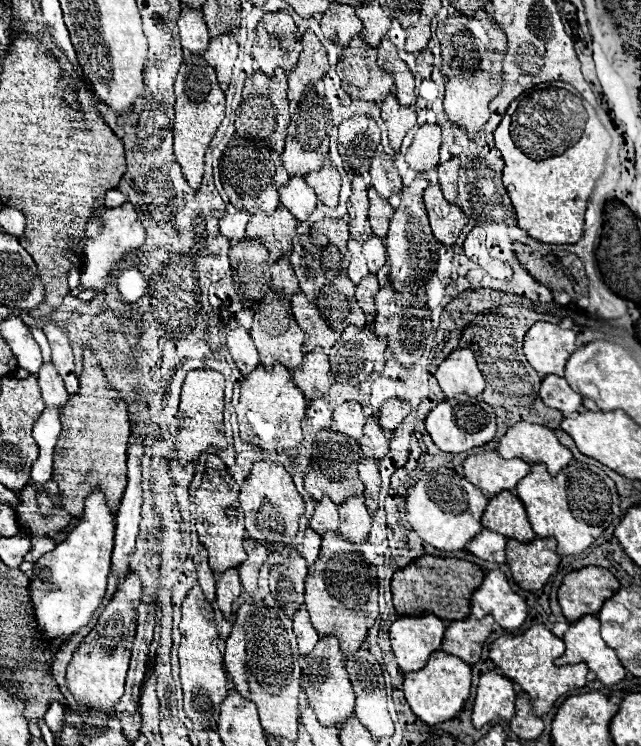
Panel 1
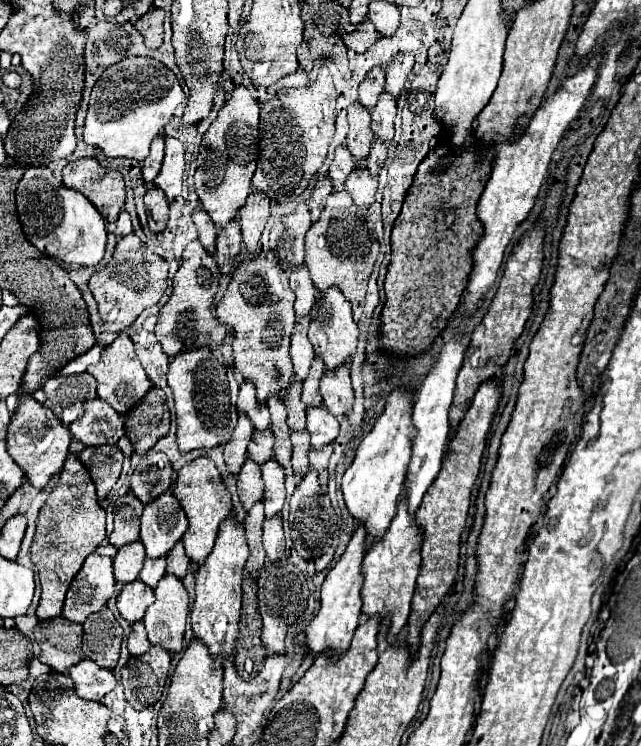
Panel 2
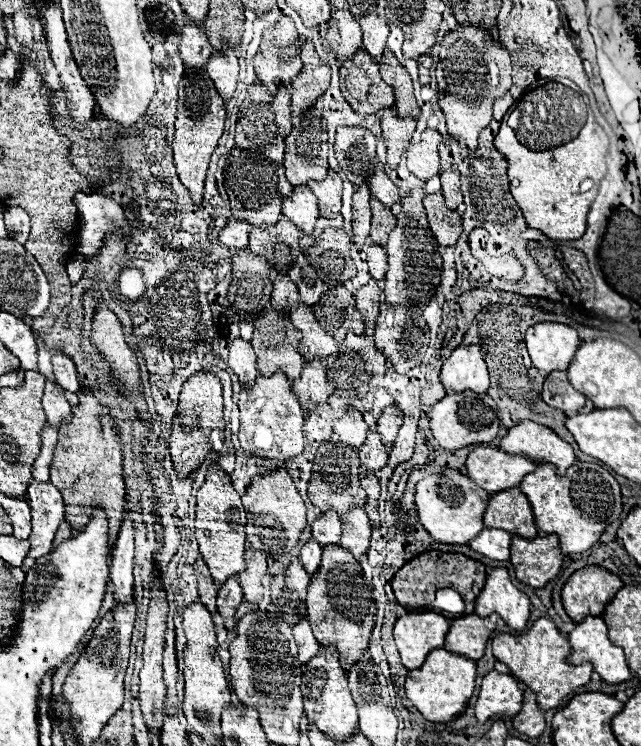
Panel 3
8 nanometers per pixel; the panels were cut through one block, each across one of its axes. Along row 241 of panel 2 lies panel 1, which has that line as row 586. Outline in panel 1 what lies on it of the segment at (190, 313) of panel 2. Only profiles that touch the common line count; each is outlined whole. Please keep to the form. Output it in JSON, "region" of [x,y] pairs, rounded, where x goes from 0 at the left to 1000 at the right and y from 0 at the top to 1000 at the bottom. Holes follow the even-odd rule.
{"region":[[[303,786],[284,807],[281,834],[284,861],[278,869],[281,879],[281,912],[287,925],[287,954],[309,979],[337,979],[343,944],[353,936],[353,901],[346,895],[346,874],[340,871],[340,847],[334,836],[334,818],[318,804],[312,786]]]}

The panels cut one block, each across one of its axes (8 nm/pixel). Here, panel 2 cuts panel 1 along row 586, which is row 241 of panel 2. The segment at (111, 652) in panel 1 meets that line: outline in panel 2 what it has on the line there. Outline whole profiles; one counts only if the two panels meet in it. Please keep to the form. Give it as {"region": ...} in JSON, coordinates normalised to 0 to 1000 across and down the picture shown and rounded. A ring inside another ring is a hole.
{"region":[[[200,314],[190,322],[184,322],[175,349],[140,373],[137,383],[153,405],[153,416],[165,445],[190,445],[218,424],[222,416],[246,408],[246,402],[259,391],[262,351],[237,335],[231,335],[212,314]]]}

